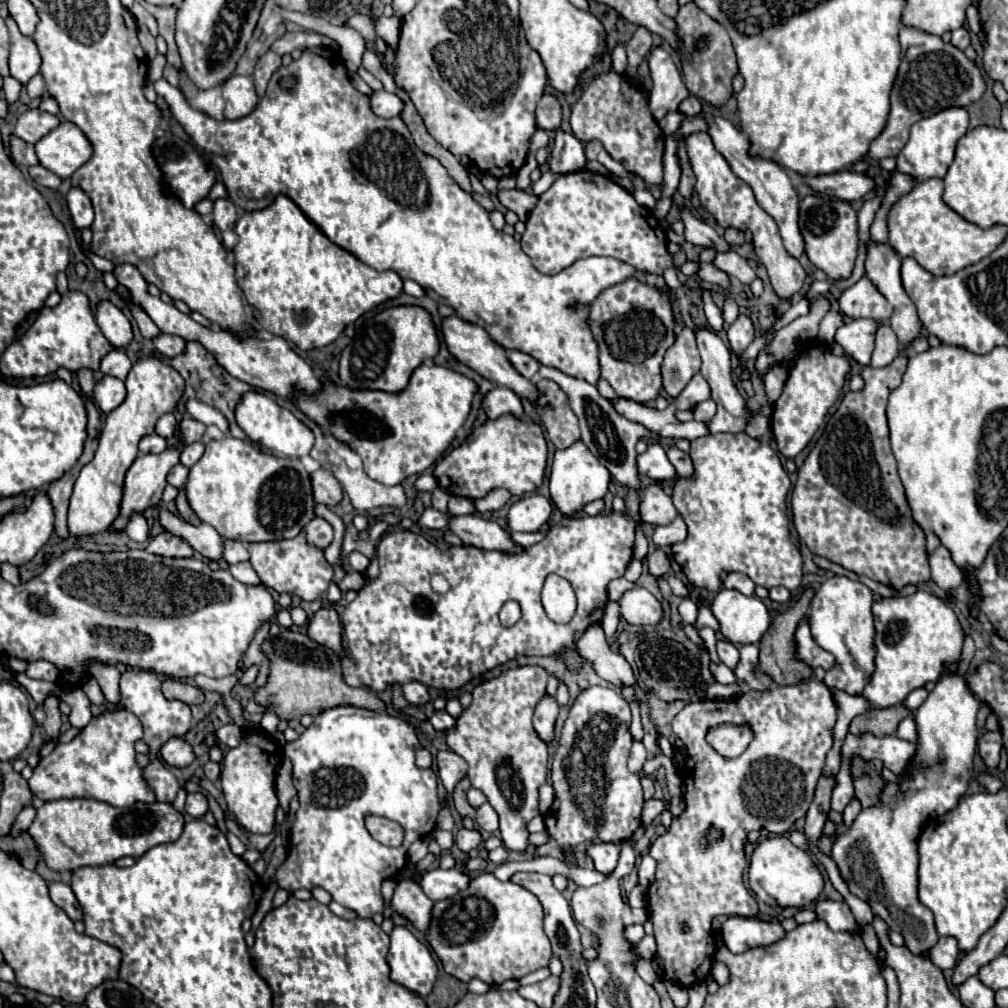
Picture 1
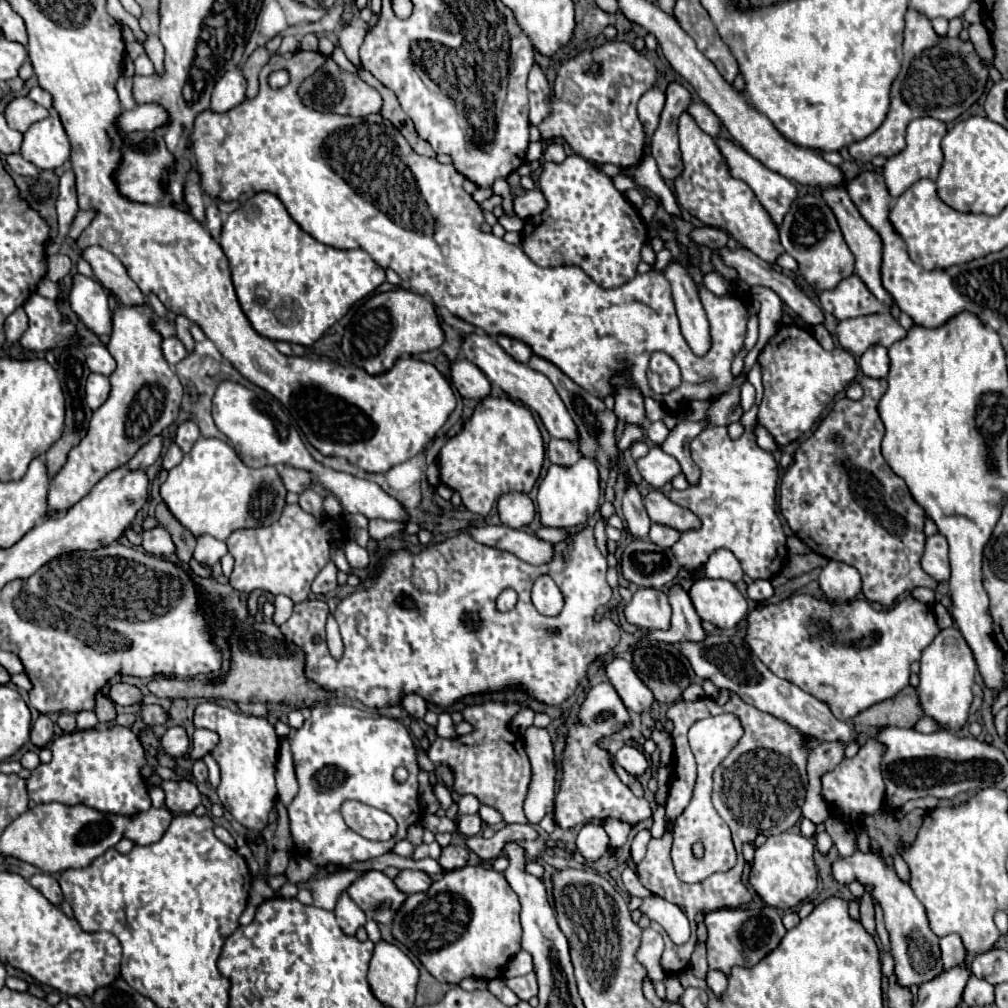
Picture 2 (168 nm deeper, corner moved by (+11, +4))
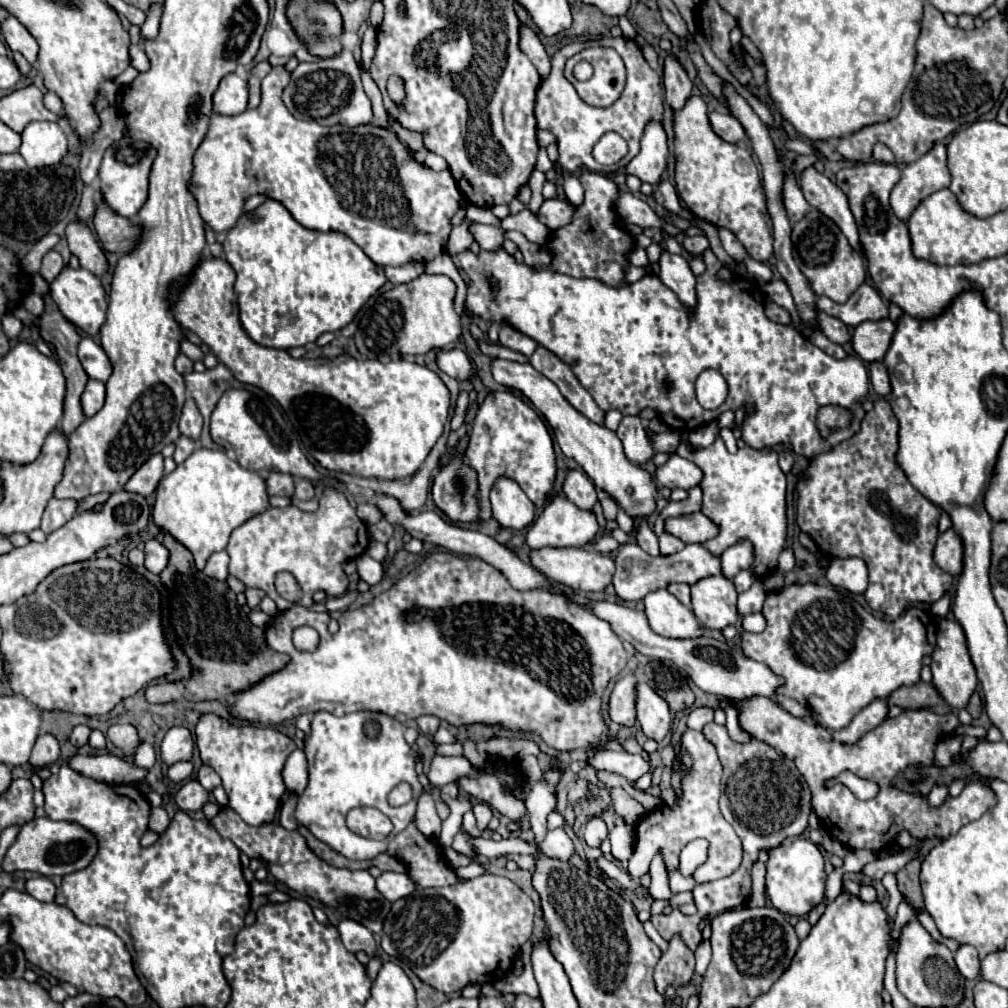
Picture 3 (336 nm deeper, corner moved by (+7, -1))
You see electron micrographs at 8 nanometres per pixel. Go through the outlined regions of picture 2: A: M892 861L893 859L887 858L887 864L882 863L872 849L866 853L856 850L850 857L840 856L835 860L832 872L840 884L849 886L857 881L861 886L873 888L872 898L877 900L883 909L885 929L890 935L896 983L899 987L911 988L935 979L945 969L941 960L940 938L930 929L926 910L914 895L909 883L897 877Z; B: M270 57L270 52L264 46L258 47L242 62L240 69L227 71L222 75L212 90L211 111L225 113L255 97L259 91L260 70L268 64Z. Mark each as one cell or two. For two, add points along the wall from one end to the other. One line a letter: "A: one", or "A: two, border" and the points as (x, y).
A: one
B: two, border (240, 69), (246, 82), (245, 96), (247, 98)

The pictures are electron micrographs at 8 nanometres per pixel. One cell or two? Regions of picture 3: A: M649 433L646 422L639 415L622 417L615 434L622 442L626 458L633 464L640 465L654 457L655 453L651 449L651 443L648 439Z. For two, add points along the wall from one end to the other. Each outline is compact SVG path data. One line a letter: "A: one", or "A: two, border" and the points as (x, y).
A: one

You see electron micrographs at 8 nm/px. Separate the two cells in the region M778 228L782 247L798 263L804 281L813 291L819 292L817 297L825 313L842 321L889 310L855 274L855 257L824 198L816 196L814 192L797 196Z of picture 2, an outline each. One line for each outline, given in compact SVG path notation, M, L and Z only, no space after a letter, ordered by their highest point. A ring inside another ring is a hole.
M814 192L797 196L778 228L782 247L788 255L796 260L799 273L802 274L804 281L808 283L813 291L832 290L838 286L840 281L855 274L855 257L846 244L836 216L821 196L816 196Z
M858 274L850 275L847 279L840 281L832 290L819 292L817 297L821 309L839 321L874 313L885 313L889 310L876 299Z

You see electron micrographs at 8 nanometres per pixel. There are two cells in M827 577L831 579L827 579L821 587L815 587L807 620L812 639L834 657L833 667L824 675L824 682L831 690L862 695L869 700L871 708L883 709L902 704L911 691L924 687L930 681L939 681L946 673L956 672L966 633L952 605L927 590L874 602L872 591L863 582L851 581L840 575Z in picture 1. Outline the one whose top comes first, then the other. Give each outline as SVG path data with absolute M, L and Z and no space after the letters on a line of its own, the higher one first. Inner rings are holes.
M829 575L821 587L815 587L807 620L812 639L834 657L834 665L826 670L824 682L831 690L838 689L849 695L862 695L865 684L875 672L875 625L872 613L873 594L863 582L848 577Z
M917 590L906 597L887 597L875 601L872 604L872 613L876 632L875 672L862 692L862 696L869 700L871 708L883 709L902 704L911 691L924 687L930 681L939 681L946 673L956 672L966 633L952 605L936 597L932 592Z

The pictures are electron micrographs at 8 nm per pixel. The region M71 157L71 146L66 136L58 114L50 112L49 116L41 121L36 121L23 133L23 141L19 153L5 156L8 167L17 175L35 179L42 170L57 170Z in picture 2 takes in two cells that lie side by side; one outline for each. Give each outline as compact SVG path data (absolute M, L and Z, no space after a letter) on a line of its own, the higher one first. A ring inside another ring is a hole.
M50 112L49 116L45 119L32 123L27 131L23 133L23 141L19 153L22 154L22 157L24 157L26 161L33 163L33 165L38 168L38 171L49 169L57 170L65 162L69 162L71 146L59 115Z
M11 153L4 157L8 167L17 175L22 175L25 178L35 179L39 176L39 171L33 163L26 161L22 154Z

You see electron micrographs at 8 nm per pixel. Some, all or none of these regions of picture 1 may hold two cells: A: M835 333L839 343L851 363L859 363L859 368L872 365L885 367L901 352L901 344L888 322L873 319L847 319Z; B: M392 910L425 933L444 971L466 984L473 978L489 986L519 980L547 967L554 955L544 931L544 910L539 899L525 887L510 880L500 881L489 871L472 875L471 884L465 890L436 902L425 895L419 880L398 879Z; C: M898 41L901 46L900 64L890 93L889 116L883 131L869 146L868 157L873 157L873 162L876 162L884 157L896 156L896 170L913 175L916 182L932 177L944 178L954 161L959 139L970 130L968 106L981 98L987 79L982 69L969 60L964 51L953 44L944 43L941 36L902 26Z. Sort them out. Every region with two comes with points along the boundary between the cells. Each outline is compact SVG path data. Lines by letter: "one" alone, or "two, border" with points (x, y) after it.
A: two, border (878, 322), (874, 332), (870, 363)
B: two, border (434, 902), (430, 918), (426, 934)
C: two, border (967, 108), (965, 106), (949, 106), (917, 120), (908, 129), (908, 138), (896, 156)

